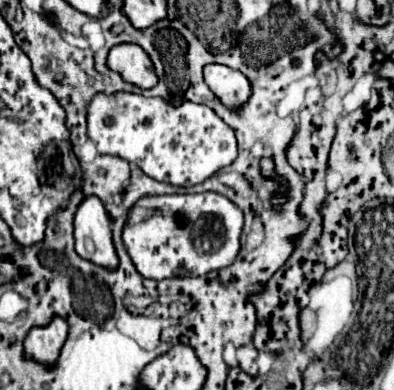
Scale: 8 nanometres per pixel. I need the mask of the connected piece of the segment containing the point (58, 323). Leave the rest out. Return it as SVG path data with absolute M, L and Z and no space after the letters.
M52 318L48 326L30 328L24 340L26 356L38 362L54 362L66 340L66 334L68 334L68 324L64 322L64 318Z

